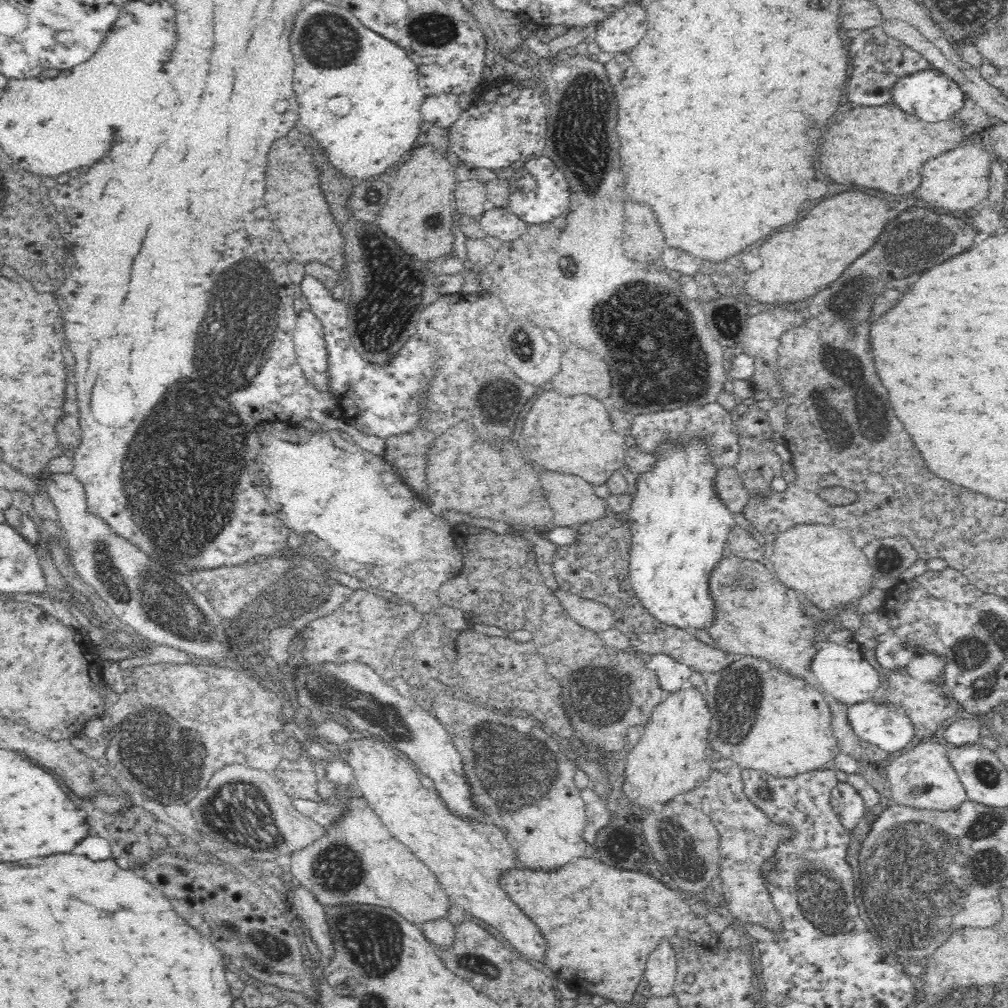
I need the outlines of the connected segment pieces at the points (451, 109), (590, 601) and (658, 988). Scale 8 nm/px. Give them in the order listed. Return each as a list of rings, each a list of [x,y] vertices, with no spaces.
[[[436,92],[426,96],[422,102],[420,114],[424,120],[434,122],[436,126],[449,127],[462,113],[462,108],[458,103],[458,95],[453,92]]]
[[[560,587],[551,590],[551,593],[560,601],[571,620],[575,620],[582,627],[591,628],[600,634],[614,626],[615,612],[606,603],[595,598],[577,596]]]
[[[661,940],[658,947],[648,957],[645,974],[646,993],[656,998],[666,998],[674,992],[676,957],[668,941]]]

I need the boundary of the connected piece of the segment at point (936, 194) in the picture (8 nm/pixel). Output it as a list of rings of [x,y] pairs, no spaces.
[[[968,135],[964,137],[964,142],[960,142],[958,148],[942,152],[932,160],[928,160],[924,164],[924,176],[922,176],[922,198],[934,204],[935,210],[947,212],[955,210],[974,212],[981,207],[990,190],[988,183],[990,166],[994,161],[990,158],[990,154],[994,153],[986,150],[984,146],[988,146],[984,137]]]

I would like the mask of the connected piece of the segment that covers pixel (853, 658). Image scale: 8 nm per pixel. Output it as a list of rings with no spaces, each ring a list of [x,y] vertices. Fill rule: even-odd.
[[[836,629],[827,636],[823,636],[820,641],[818,654],[813,658],[811,670],[826,690],[828,695],[845,702],[847,705],[858,704],[859,702],[872,699],[878,687],[880,680],[878,672],[872,667],[864,656],[861,656],[860,644],[854,642],[852,638],[854,632],[849,629]],[[856,646],[856,647],[855,647]]]

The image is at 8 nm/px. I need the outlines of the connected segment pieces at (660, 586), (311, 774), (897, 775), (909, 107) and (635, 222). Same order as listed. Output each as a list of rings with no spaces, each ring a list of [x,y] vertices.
[[[695,429],[677,438],[670,436],[658,440],[648,452],[651,466],[636,474],[634,498],[626,511],[626,527],[630,535],[626,575],[630,585],[652,616],[690,632],[712,627],[716,607],[709,599],[708,574],[727,551],[727,537],[736,524],[734,512],[720,499],[715,488],[719,468],[711,448],[711,433],[695,432]]]
[[[302,752],[294,760],[282,758],[274,768],[274,778],[282,782],[293,801],[307,802],[310,806],[326,804],[340,810],[330,824],[322,826],[316,840],[300,848],[292,848],[287,853],[291,857],[289,869],[295,885],[310,891],[326,908],[349,904],[390,907],[414,923],[447,916],[448,898],[444,896],[436,875],[416,856],[412,856],[414,852],[406,844],[390,834],[380,816],[366,806],[367,800],[361,791],[341,790],[336,795],[322,796],[318,794],[316,772],[316,759],[307,752]]]
[[[922,742],[916,748],[910,746],[904,754],[892,760],[885,770],[886,781],[894,796],[892,801],[936,811],[946,811],[956,808],[956,804],[962,804],[967,799],[966,791],[957,772],[948,762],[947,755],[948,747],[934,742]]]
[[[926,69],[903,76],[893,86],[892,100],[904,108],[908,114],[915,115],[926,123],[938,123],[942,120],[952,121],[964,108],[965,92],[961,86],[938,69]]]
[[[624,202],[624,248],[630,256],[652,260],[664,250],[664,232],[658,226],[654,210],[646,202]]]

